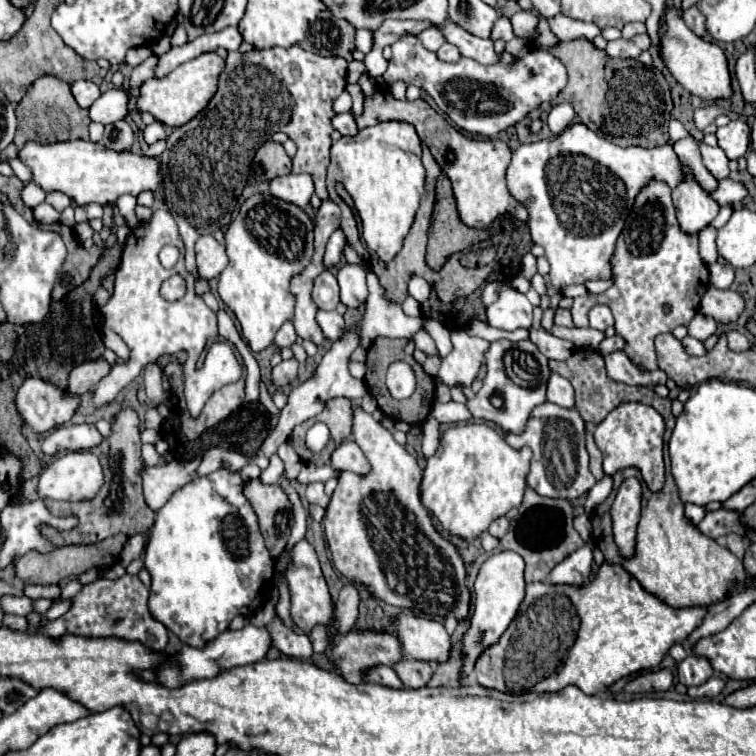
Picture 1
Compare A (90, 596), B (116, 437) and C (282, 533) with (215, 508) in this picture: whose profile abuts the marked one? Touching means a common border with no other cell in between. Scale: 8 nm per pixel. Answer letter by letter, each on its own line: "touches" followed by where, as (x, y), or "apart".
A: touches (156, 618)
B: touches (153, 521)
C: touches (258, 523)

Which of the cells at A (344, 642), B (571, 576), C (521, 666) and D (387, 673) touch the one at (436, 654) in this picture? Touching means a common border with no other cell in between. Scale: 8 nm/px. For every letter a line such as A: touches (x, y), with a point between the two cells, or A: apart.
A: touches (401, 644)
B: apart
C: apart
D: apart

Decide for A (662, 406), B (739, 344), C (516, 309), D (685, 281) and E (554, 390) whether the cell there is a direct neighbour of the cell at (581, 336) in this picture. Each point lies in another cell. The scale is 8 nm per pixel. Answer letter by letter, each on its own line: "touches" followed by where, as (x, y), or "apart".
A: touches (586, 348)
B: apart
C: apart
D: touches (581, 327)
E: apart

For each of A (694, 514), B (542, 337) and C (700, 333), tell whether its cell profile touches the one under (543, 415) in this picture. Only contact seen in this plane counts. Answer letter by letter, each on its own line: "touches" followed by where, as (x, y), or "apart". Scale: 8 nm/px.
A: apart
B: apart
C: apart

